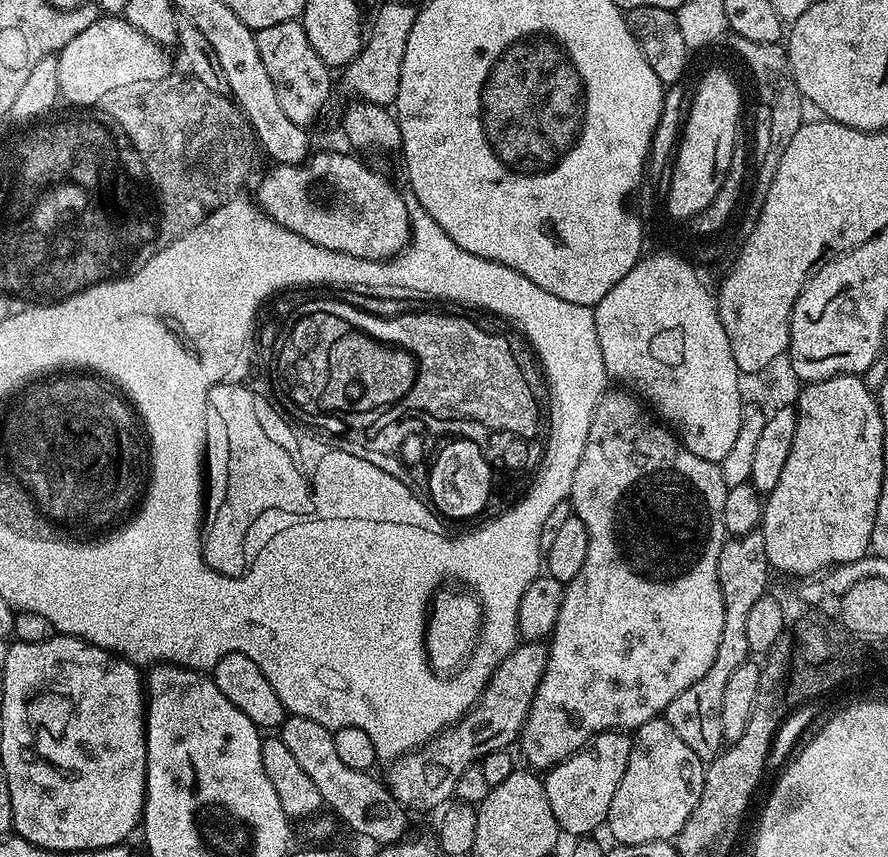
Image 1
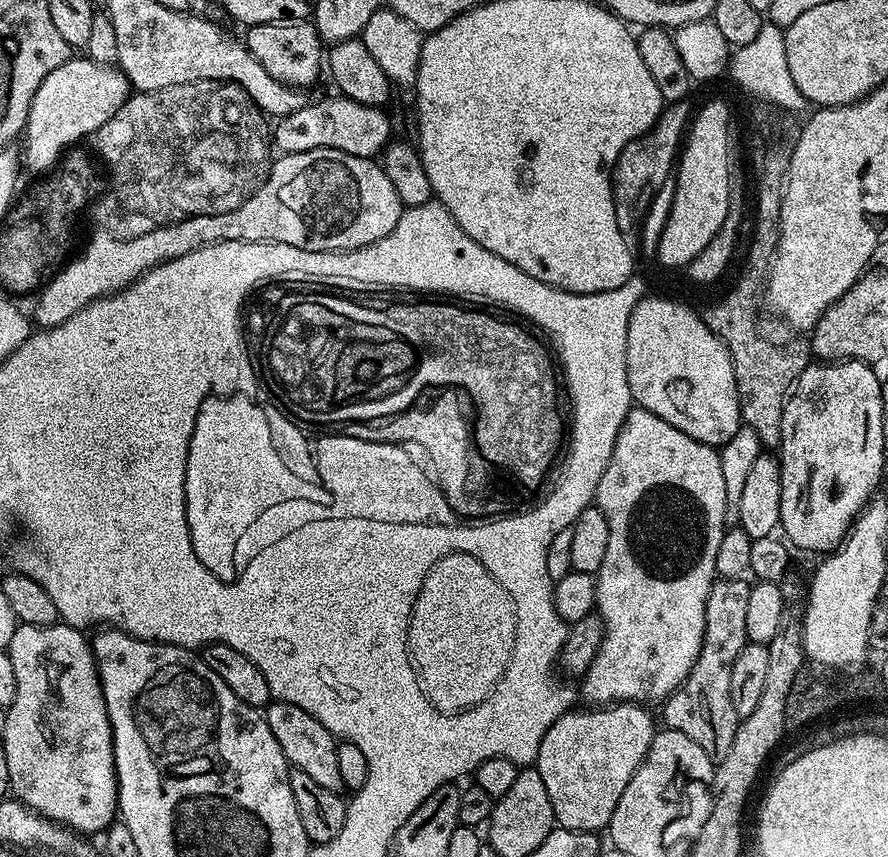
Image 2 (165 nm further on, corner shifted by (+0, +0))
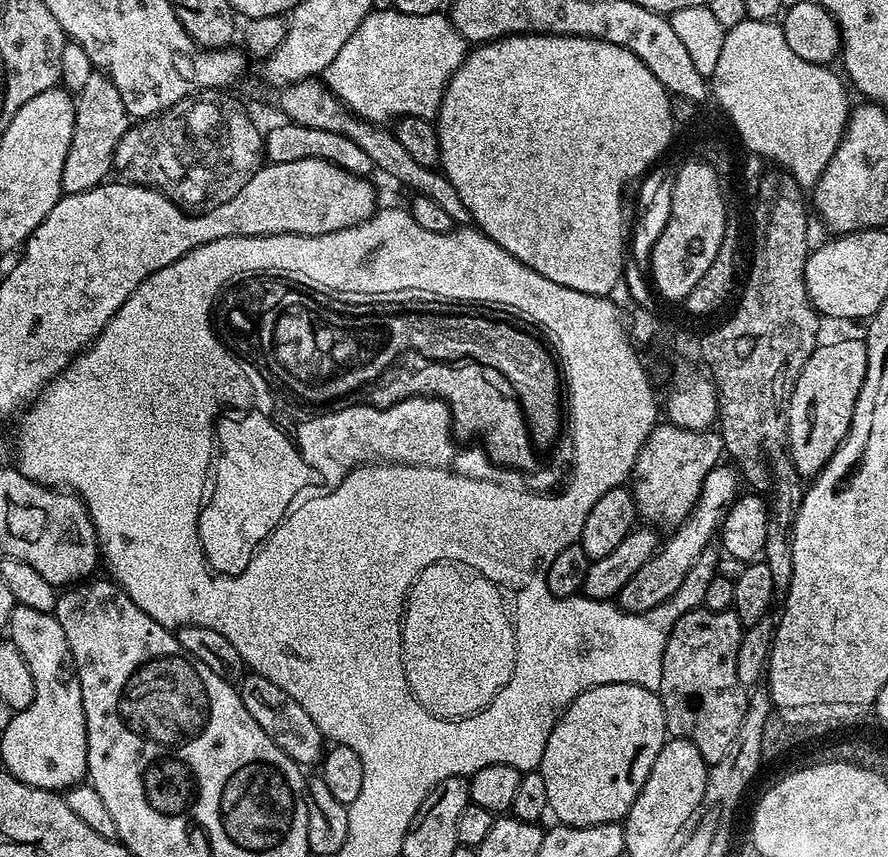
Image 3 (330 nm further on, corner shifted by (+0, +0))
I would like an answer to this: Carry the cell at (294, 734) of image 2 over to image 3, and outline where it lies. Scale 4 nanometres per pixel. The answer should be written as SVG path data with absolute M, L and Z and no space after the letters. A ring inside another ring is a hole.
M248 674L239 681L238 691L242 706L250 710L250 718L254 718L254 722L258 722L258 726L262 726L262 730L266 730L270 738L274 738L278 750L285 752L294 763L301 766L316 766L323 761L326 751L323 734L318 726L314 726L314 718L310 718L310 714L306 714L306 710L302 710L302 706L298 706L298 702L294 702L294 698L286 694L286 690L282 690L282 686L270 682L270 678Z

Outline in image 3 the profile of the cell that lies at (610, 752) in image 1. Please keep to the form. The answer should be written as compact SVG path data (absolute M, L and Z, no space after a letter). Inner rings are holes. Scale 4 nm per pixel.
M603 684L602 686L593 686L586 691L580 692L574 702L560 716L560 721L550 730L550 742L546 742L546 750L540 759L539 771L542 774L542 782L546 782L546 798L548 799L548 808L557 817L559 823L569 824L572 828L589 828L599 824L615 824L623 821L627 816L630 806L634 806L634 798L646 786L646 778L650 778L650 770L654 766L654 758L662 750L662 746L667 744L670 737L668 727L666 726L666 710L662 710L662 702L659 695L653 689L643 688L637 684Z

